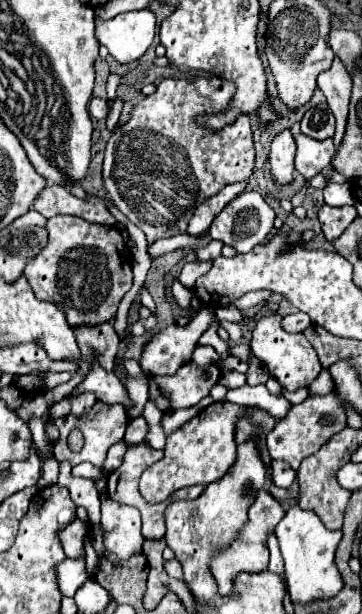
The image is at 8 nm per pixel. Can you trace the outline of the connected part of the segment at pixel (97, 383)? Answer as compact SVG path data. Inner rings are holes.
M94 365L92 371L88 373L88 377L74 389L74 393L80 393L80 391L94 393L96 399L102 403L120 403L120 405L124 405L124 409L127 409L126 413L132 407L132 401L126 393L122 381L118 381L118 377L114 373L108 373L98 365Z

